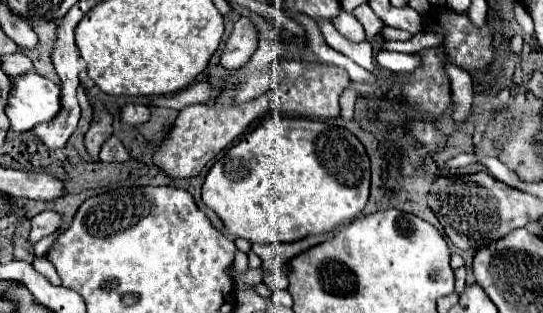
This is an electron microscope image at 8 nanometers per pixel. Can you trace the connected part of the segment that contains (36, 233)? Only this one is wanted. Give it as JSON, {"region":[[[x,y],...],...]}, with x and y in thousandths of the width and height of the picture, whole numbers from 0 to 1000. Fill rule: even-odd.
{"region":[[[88,671],[88,677],[74,677],[70,690],[63,690],[55,703],[55,748],[52,748],[52,773],[66,780],[70,767],[77,767],[88,748],[99,748],[103,735],[110,735],[118,722],[118,696],[110,677],[103,671]]]}

